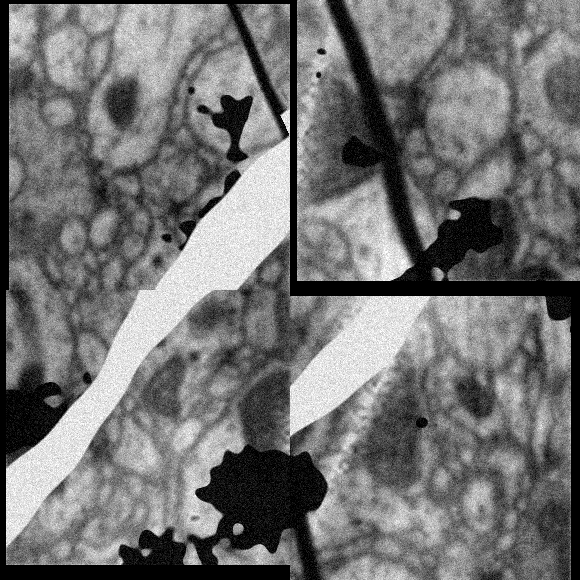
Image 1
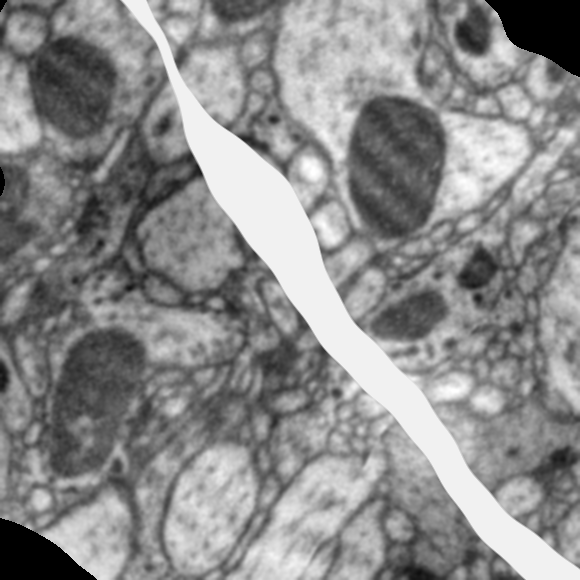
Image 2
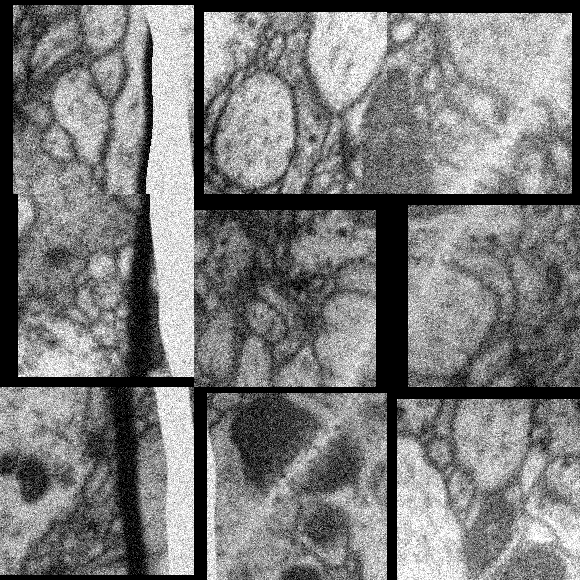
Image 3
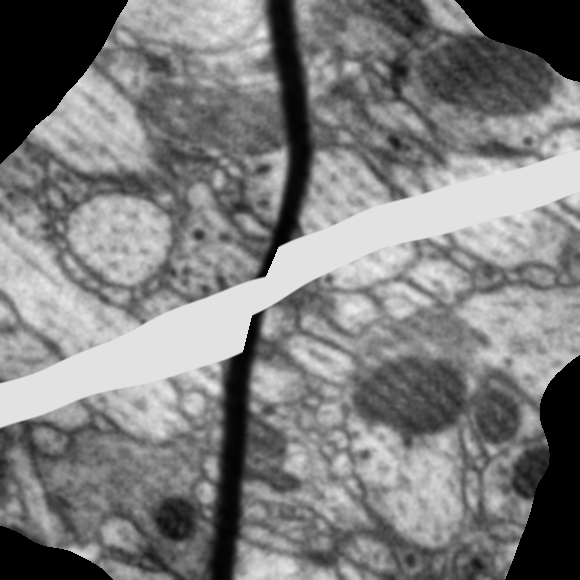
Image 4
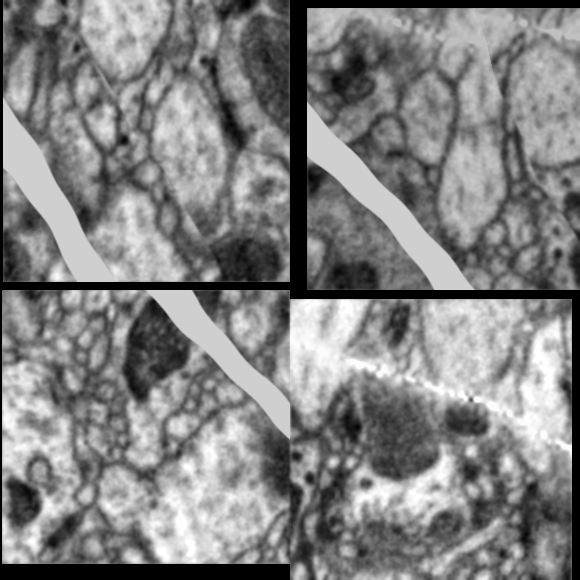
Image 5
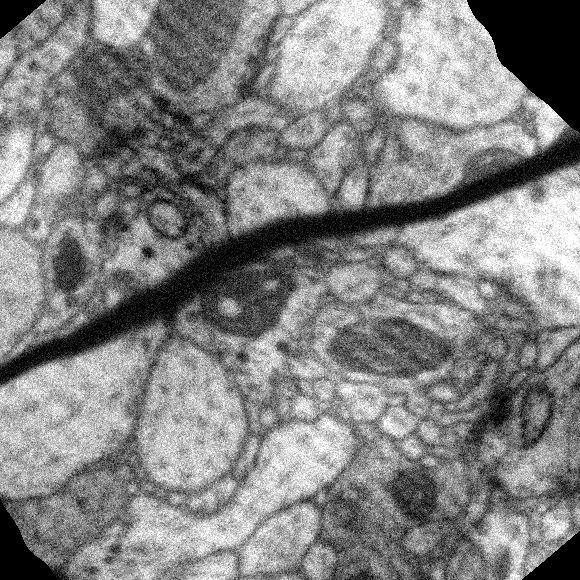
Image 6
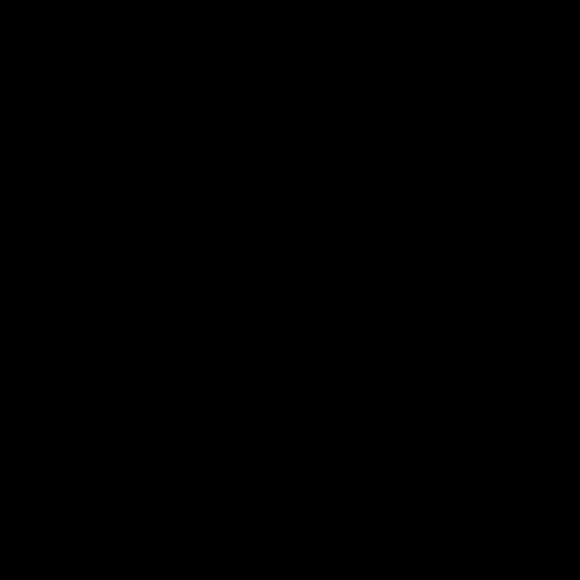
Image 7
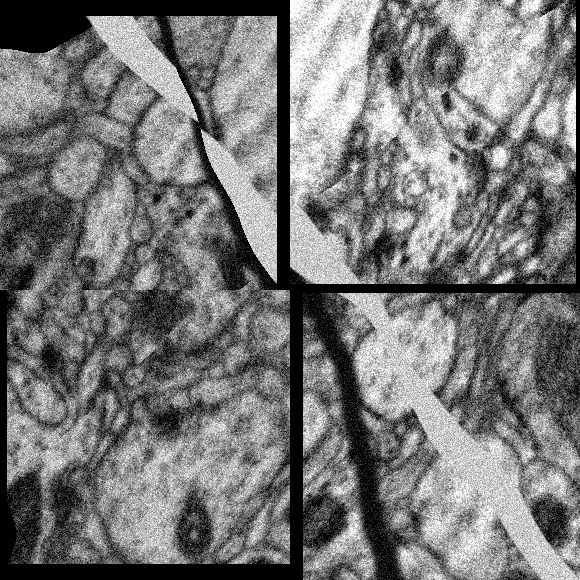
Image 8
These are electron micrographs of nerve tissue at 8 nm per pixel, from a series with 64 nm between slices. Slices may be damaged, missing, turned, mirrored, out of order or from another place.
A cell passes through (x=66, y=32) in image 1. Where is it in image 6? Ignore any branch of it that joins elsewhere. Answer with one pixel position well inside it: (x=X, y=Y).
(x=281, y=543)

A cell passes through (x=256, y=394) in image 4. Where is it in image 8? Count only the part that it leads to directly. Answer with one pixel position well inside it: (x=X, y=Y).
(x=272, y=328)

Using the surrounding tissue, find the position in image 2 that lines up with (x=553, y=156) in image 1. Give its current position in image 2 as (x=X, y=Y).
(x=141, y=36)

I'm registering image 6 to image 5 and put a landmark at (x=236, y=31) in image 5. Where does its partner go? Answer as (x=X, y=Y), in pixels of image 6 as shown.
(x=192, y=98)

